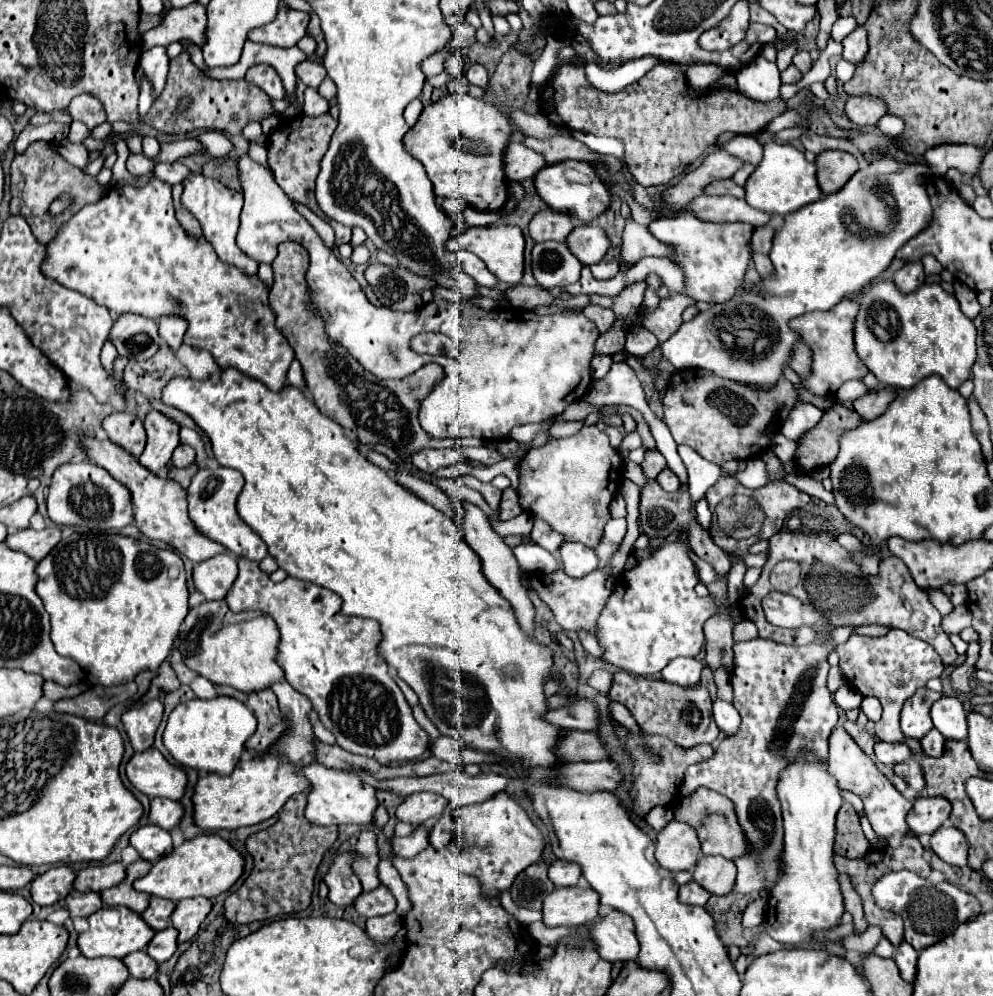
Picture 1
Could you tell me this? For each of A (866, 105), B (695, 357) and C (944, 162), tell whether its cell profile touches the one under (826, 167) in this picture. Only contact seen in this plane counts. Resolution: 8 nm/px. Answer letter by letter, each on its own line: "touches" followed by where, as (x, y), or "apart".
A: apart
B: touches (844, 184)
C: apart

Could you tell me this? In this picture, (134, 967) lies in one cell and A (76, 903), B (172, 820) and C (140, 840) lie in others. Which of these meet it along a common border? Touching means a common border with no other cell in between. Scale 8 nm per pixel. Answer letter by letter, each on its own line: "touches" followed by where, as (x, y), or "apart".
A: apart
B: apart
C: apart

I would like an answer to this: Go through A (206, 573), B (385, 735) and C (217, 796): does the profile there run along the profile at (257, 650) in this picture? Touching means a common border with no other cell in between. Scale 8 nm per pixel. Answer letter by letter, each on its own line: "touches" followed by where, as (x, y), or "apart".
A: touches (215, 600)
B: touches (277, 631)
C: touches (276, 682)

